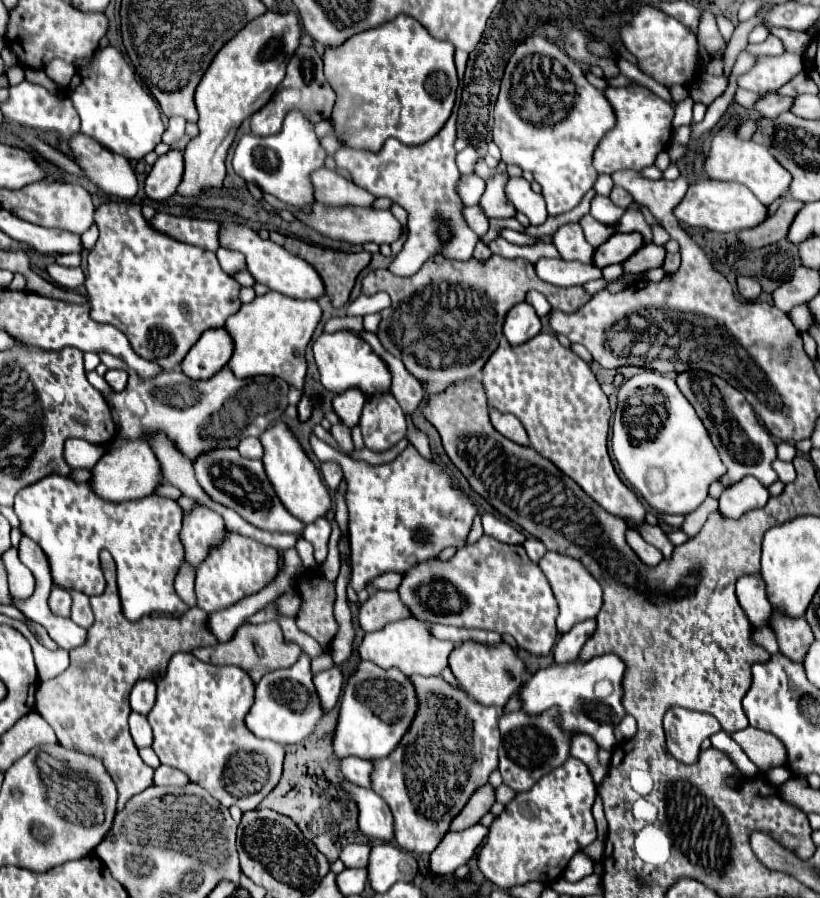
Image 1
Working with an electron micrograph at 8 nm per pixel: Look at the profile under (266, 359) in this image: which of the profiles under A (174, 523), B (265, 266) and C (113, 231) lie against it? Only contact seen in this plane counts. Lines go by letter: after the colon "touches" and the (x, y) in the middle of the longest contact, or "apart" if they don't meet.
A: apart
B: touches (293, 297)
C: touches (232, 315)

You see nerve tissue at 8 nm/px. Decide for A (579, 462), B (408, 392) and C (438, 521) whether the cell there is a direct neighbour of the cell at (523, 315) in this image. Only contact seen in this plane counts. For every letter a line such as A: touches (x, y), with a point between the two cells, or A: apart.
A: touches (520, 343)
B: apart
C: apart

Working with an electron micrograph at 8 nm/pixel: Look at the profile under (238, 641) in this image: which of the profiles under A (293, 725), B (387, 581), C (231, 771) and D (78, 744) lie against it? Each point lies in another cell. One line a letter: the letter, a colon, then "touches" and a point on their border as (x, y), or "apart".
A: touches (279, 668)
B: apart
C: touches (225, 665)
D: touches (204, 646)

